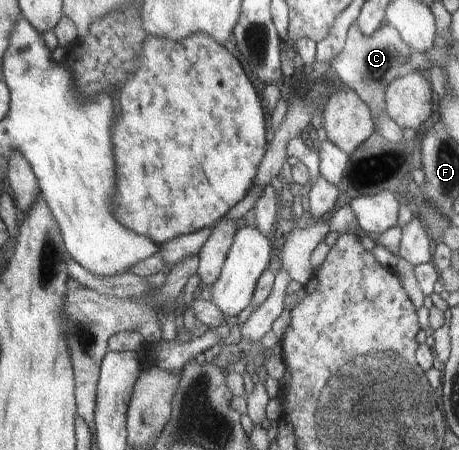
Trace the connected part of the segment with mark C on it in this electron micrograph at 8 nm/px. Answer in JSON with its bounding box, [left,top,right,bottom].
[330,22,411,121]

